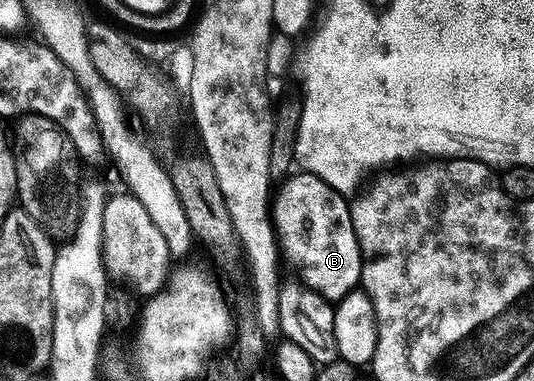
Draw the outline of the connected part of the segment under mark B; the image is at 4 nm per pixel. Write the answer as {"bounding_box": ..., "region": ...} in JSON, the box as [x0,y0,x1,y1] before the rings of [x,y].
{"bounding_box":[272,170,362,300],"region":[[[299,170],[272,199],[272,218],[281,258],[298,270],[297,278],[326,300],[343,299],[362,281],[362,254],[352,229],[347,196],[332,189],[319,175]]]}

